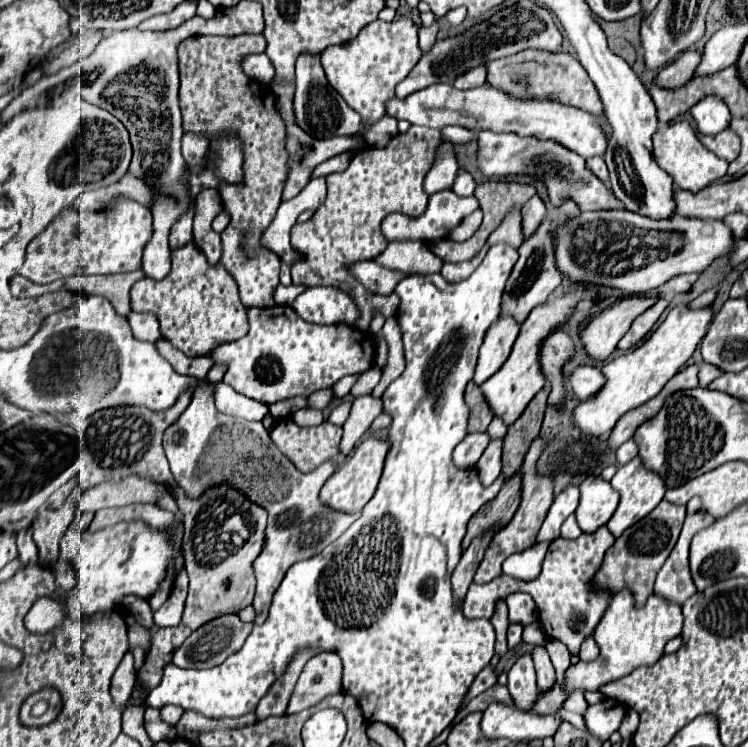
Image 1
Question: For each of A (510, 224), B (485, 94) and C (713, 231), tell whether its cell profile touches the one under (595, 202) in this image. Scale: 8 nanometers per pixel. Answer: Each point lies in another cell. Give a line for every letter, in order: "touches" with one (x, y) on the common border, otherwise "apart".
A: apart
B: touches (536, 138)
C: touches (600, 210)

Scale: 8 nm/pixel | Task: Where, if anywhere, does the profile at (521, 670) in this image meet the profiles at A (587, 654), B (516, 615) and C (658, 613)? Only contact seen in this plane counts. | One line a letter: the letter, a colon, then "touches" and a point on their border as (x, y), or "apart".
A: apart
B: apart
C: touches (535, 702)

